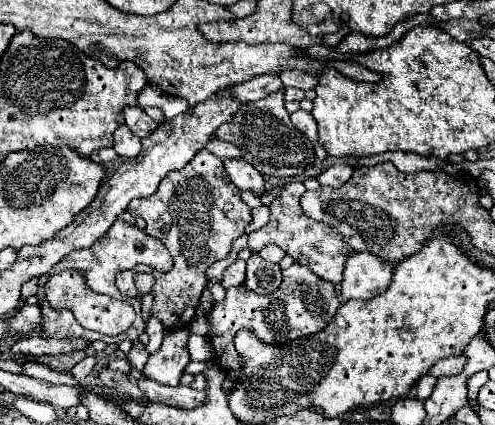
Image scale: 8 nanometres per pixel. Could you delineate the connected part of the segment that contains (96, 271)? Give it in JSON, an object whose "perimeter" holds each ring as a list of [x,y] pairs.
{"perimeter":[[[117,219],[109,227],[109,231],[101,239],[97,239],[91,247],[71,252],[53,267],[53,270],[58,273],[67,268],[80,269],[83,271],[85,281],[87,281],[87,285],[91,289],[95,289],[97,293],[109,295],[113,299],[123,299],[121,293],[119,293],[119,289],[115,287],[115,275],[121,273],[121,271],[125,271],[125,269],[133,269],[137,265],[147,265],[147,267],[153,267],[155,271],[167,273],[173,267],[173,259],[171,259],[171,253],[167,251],[167,247],[159,239],[147,235],[139,227],[133,227],[133,225]]]}

